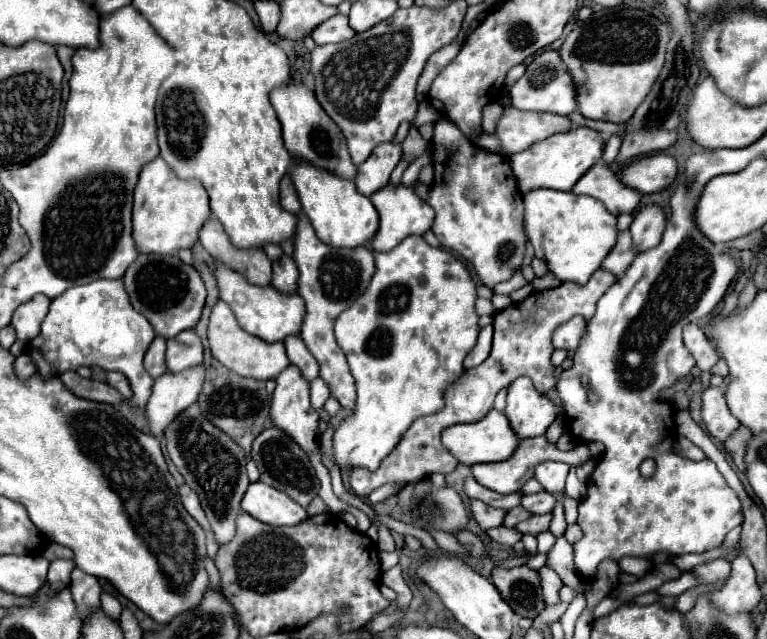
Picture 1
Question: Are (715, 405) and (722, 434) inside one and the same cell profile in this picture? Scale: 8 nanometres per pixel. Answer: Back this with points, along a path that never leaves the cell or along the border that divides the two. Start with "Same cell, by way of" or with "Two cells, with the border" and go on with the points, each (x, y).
Same cell, by way of (724, 418)

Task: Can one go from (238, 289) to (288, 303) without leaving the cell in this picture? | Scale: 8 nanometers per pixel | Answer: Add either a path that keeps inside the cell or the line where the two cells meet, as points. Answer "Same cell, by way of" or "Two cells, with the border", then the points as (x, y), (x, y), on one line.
Same cell, by way of (249, 293)

